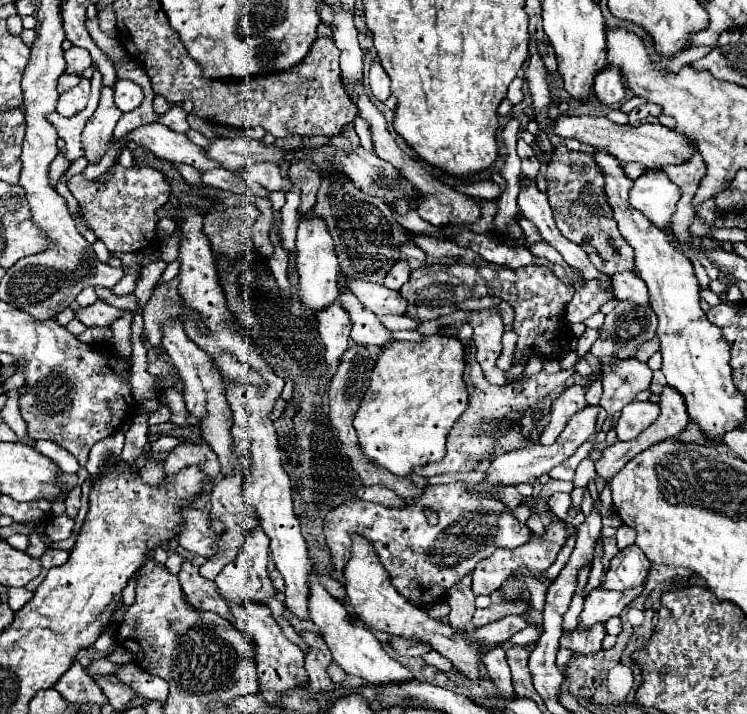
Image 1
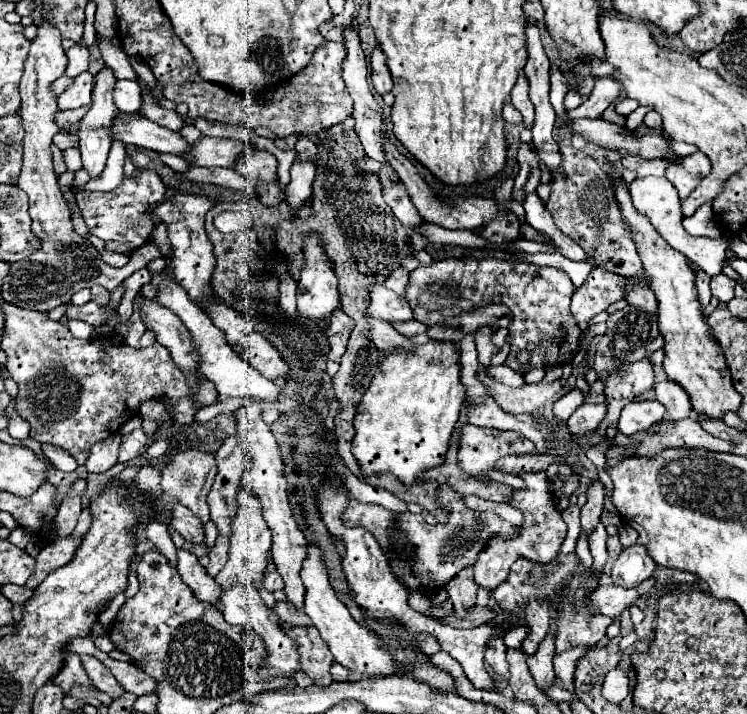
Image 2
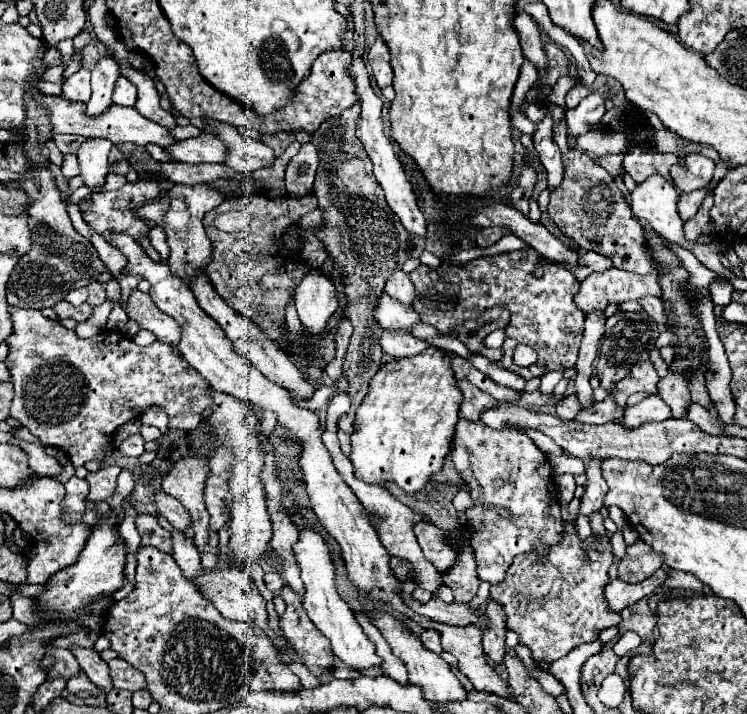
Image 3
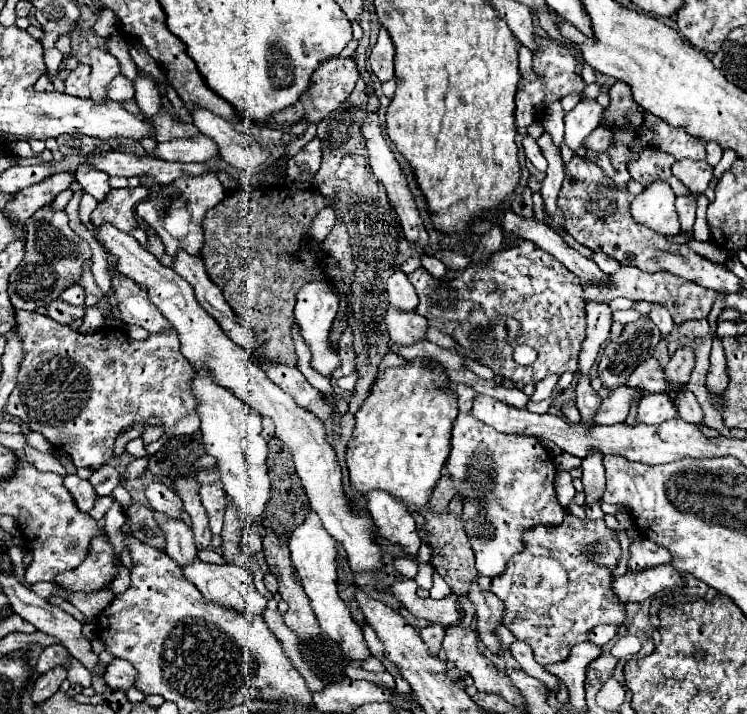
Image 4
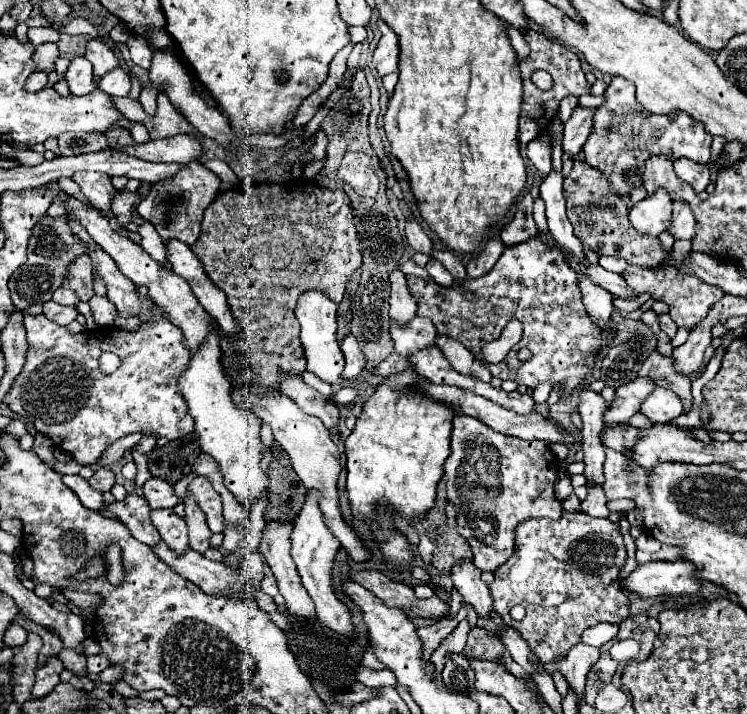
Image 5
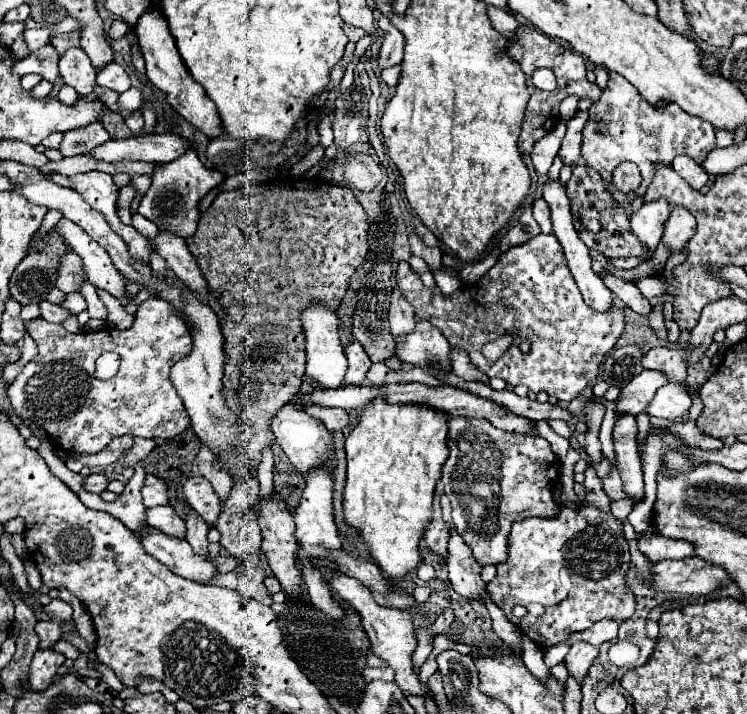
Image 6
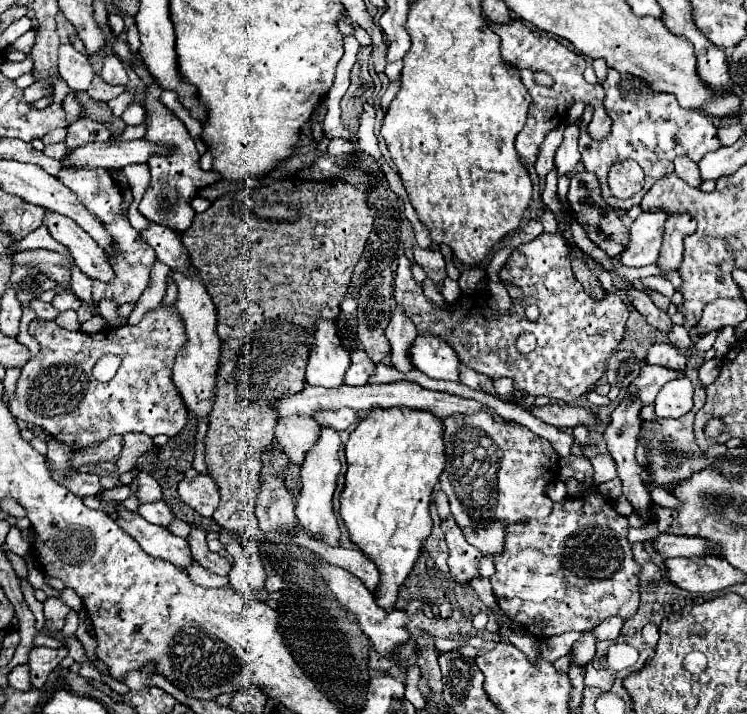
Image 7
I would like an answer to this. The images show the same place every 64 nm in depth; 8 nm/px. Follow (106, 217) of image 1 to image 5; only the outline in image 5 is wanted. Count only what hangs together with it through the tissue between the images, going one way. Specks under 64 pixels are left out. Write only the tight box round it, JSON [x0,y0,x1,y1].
[112,192,138,226]

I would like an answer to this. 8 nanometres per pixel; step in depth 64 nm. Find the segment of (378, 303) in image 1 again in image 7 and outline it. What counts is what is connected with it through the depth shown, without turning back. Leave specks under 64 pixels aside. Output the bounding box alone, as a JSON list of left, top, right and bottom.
[412,336,460,380]

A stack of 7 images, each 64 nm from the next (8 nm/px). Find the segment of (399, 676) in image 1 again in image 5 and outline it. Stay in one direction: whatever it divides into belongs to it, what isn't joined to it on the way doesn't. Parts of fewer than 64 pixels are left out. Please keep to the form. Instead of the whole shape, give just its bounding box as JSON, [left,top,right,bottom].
[290,488,354,636]

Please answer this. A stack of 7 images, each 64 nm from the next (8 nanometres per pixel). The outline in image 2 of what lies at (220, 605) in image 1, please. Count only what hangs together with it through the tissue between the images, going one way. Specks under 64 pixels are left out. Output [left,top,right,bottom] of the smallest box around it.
[176,548,220,606]

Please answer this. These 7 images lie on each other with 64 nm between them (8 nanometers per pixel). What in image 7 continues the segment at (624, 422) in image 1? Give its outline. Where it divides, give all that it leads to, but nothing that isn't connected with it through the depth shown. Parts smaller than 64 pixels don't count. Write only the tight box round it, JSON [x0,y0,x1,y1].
[654,376,694,418]

